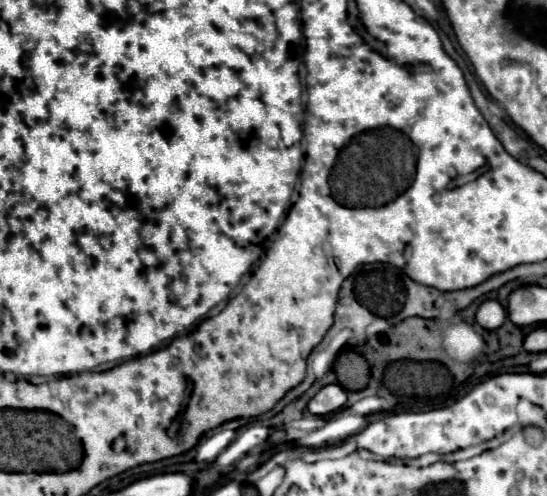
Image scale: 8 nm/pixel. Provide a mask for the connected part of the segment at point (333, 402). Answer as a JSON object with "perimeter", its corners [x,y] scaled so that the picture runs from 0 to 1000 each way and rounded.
{"perimeter":[[[596,776],[589,780],[563,813],[563,829],[570,837],[603,837],[625,825],[633,813],[633,788],[622,776]]]}

